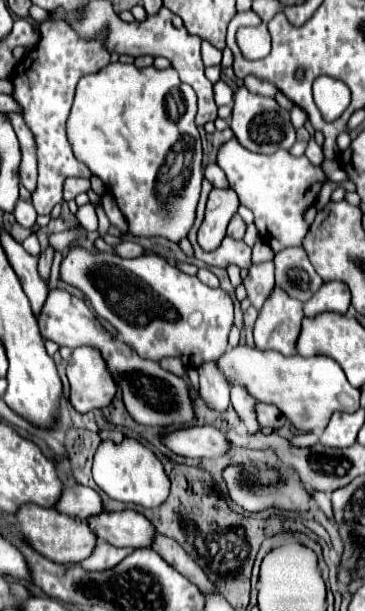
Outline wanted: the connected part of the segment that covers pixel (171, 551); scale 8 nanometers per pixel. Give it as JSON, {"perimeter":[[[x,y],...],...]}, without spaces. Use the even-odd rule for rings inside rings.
{"perimeter":[[[157,535],[155,543],[153,543],[153,551],[157,551],[171,567],[175,567],[183,577],[187,577],[191,583],[195,583],[201,593],[205,591],[213,591],[213,595],[221,595],[213,583],[209,583],[209,577],[201,571],[201,567],[185,553],[185,549],[181,549],[179,543],[175,543],[175,539],[169,539],[165,535]]]}

